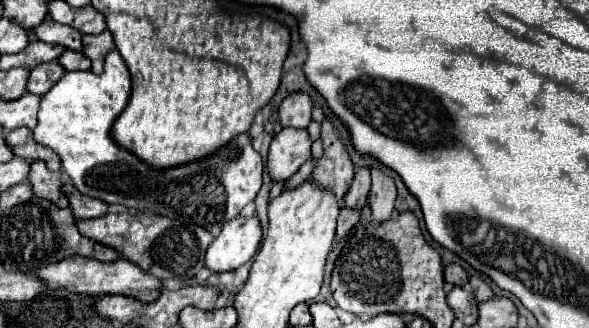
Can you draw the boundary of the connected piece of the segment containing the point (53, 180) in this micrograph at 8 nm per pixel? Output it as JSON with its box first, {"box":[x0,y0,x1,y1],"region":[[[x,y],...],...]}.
{"box":[27,160,69,208],"region":[[[43,160],[31,162],[31,172],[29,172],[27,180],[31,182],[35,196],[43,196],[43,198],[59,204],[59,208],[69,206],[69,200],[61,190],[61,186],[63,186],[61,172],[51,172],[47,168],[47,164],[43,164]]]}

